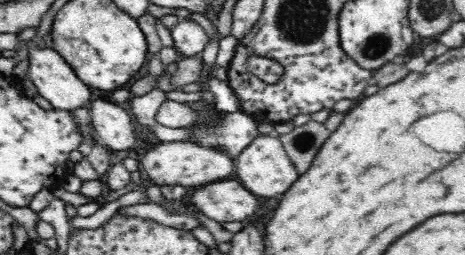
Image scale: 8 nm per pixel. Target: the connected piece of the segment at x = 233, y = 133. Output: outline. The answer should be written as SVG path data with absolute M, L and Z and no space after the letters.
M197 101L189 106L199 112L187 126L192 130L190 142L209 148L215 146L235 161L244 148L258 138L258 122L244 112L220 112L222 117L214 117L219 111L214 110L213 105Z

